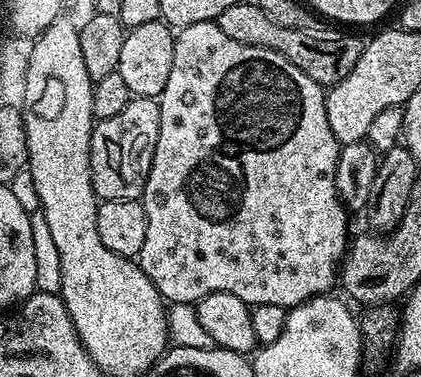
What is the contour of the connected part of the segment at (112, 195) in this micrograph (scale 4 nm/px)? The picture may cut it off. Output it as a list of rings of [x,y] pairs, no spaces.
[[[131,96],[128,107],[112,119],[98,121],[90,141],[90,187],[93,196],[103,201],[137,201],[144,191],[156,139],[160,135],[160,111],[152,97]]]

